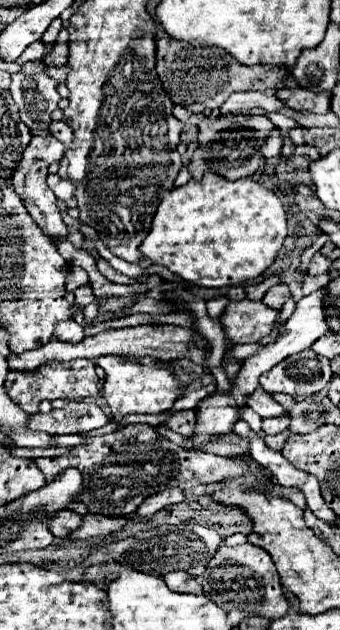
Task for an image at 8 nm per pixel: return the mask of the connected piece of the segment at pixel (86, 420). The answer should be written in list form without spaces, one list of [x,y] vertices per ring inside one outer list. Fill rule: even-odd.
[[[71,401],[63,409],[53,409],[51,413],[31,415],[31,421],[27,421],[27,427],[49,433],[49,435],[63,435],[63,433],[91,431],[91,429],[103,427],[107,423],[109,423],[109,419],[95,403]]]

